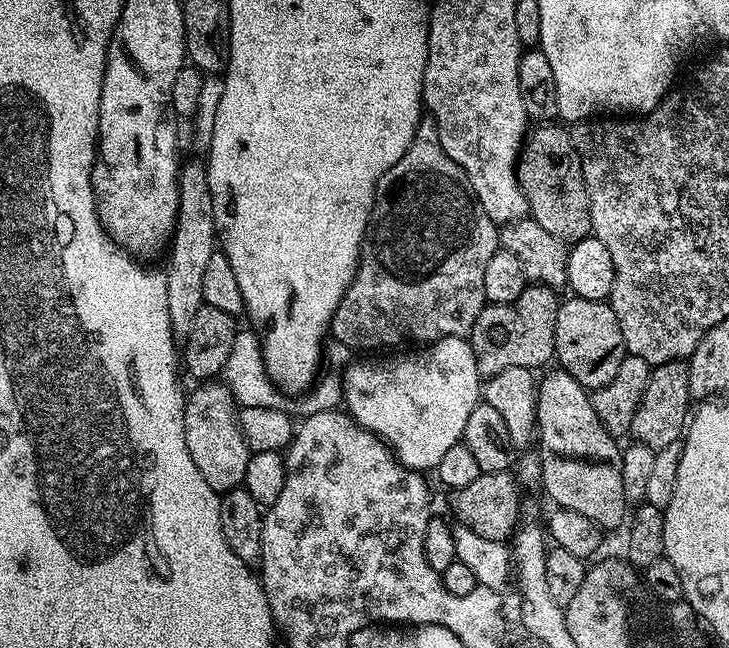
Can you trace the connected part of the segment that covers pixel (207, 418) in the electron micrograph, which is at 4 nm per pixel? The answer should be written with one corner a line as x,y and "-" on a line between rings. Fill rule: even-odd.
200,382
184,401
184,433
190,458
198,466
198,474
206,478
206,486
223,494
243,485
250,453
246,438
242,438
238,405
231,390
223,382

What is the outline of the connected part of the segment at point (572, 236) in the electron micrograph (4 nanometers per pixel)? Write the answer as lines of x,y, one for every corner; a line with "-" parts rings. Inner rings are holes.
544,122
525,135
520,157
516,159
516,180
528,199
531,219
536,220
542,230
571,246
591,233
590,202
578,150
569,129
559,126
564,127
556,122

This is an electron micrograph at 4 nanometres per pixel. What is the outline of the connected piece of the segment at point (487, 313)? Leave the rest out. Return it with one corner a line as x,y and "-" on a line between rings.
529,283
522,294
514,298
514,302
485,303
474,322
470,337
481,377
502,374
502,370
511,370
514,366
540,370
545,367
543,364
547,360
551,361
555,357
554,322
558,322
561,306
561,301
556,300
556,296
557,293
544,284

